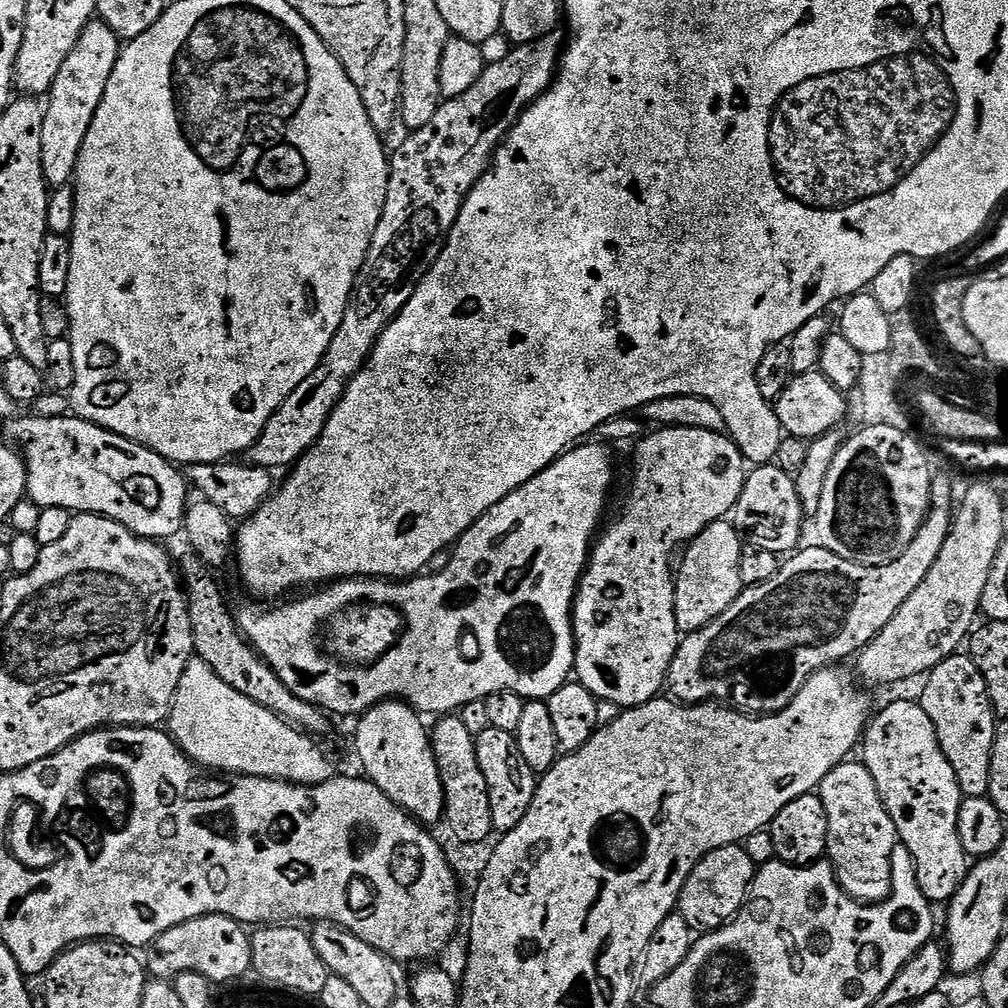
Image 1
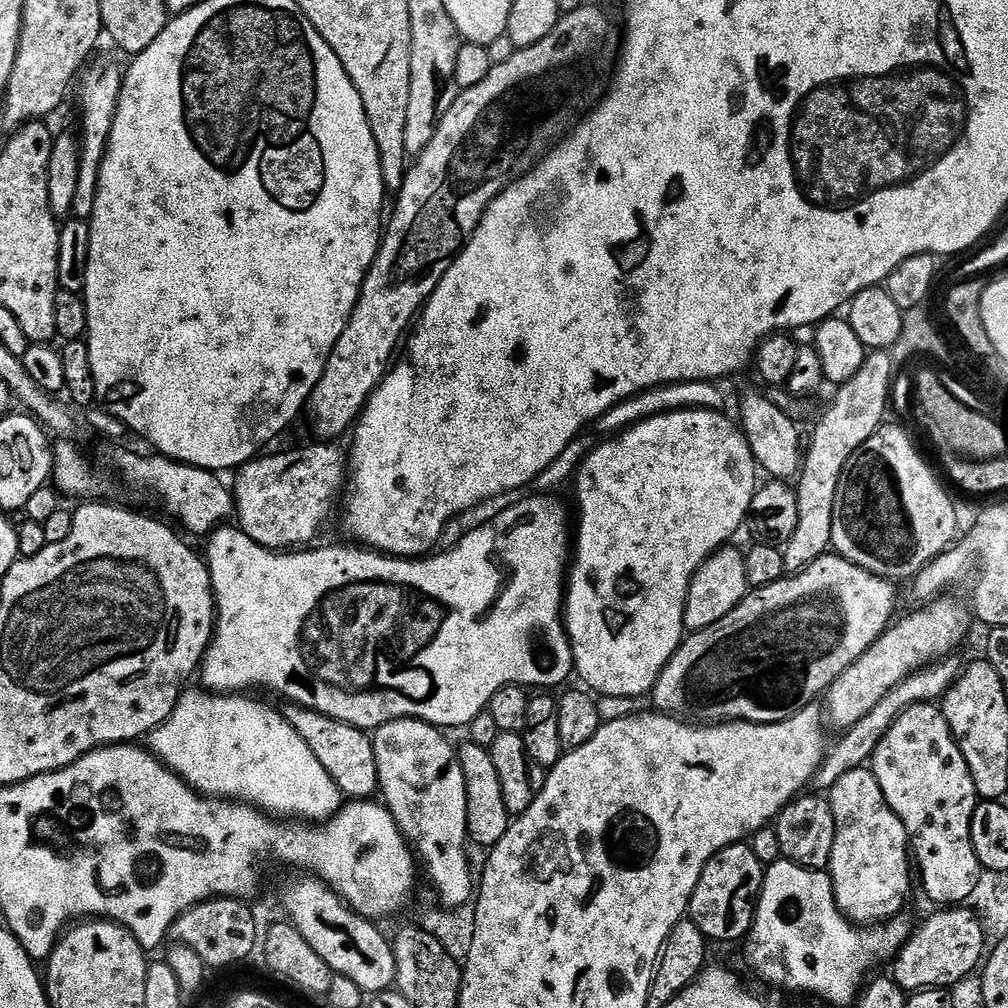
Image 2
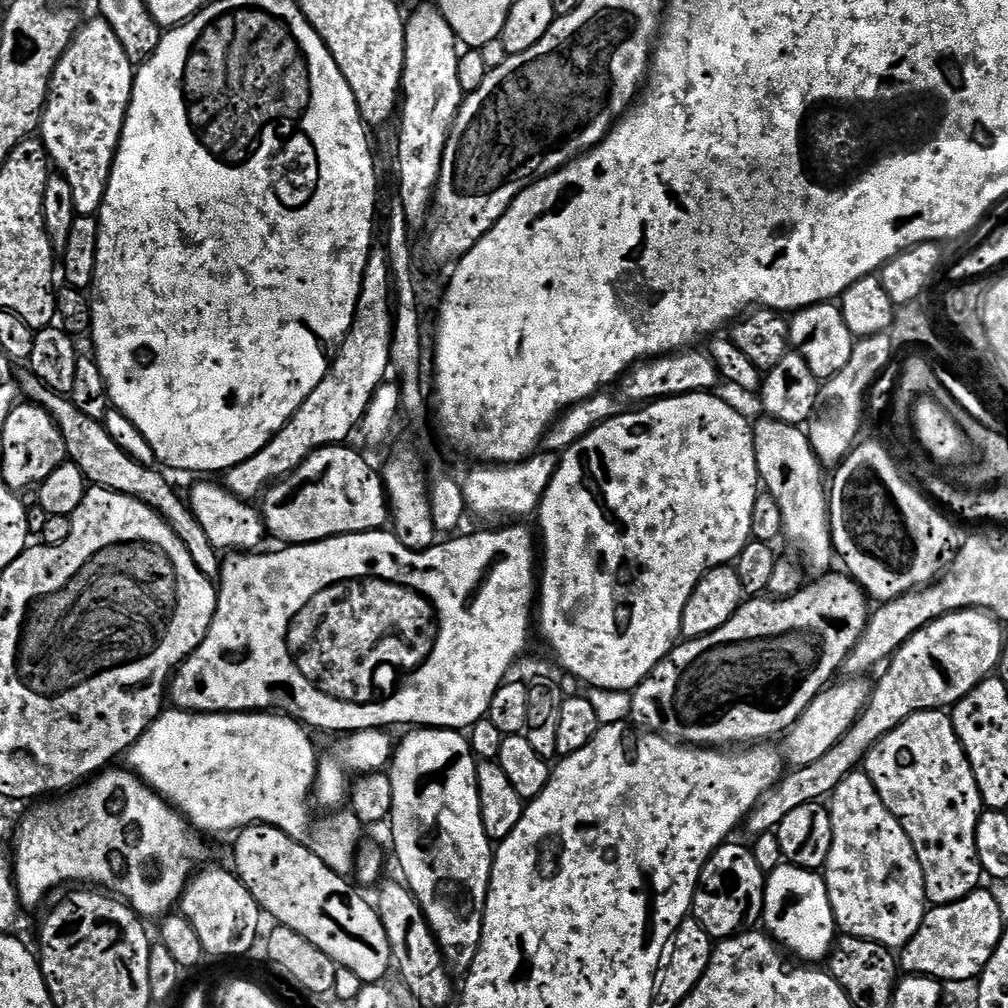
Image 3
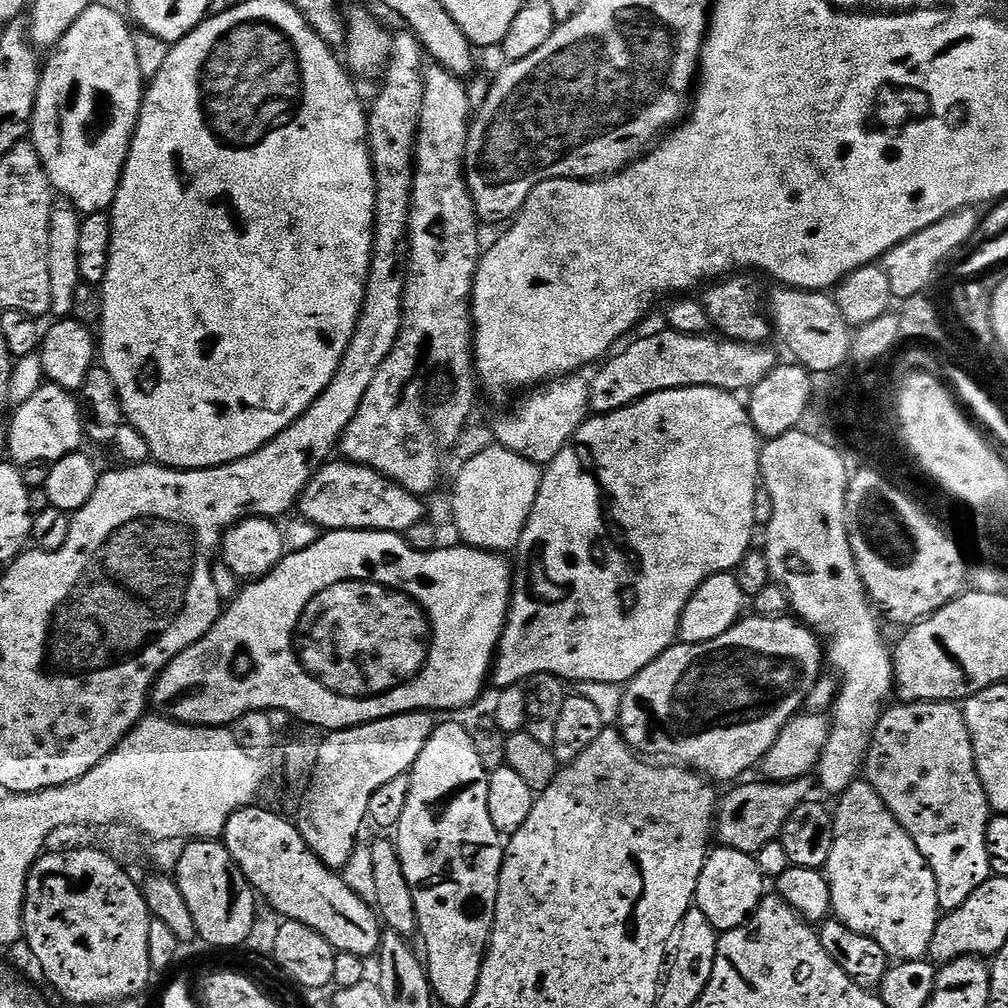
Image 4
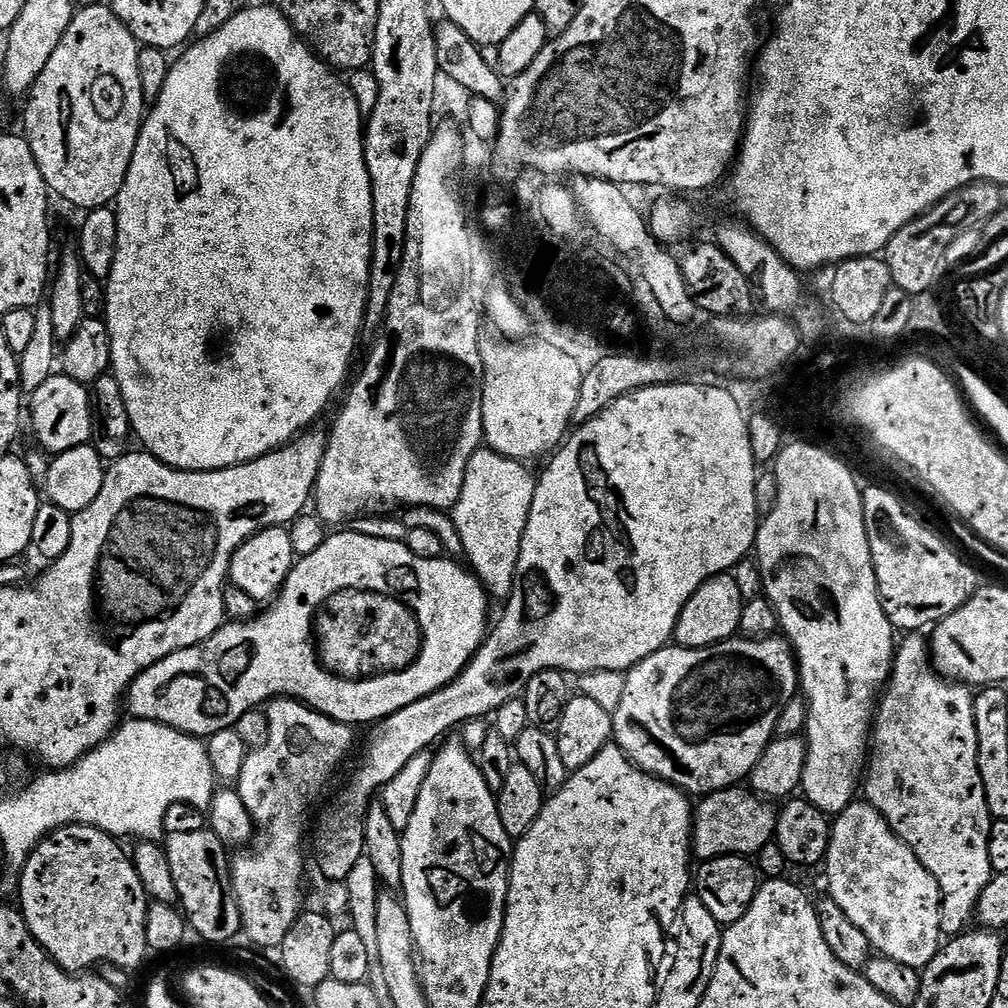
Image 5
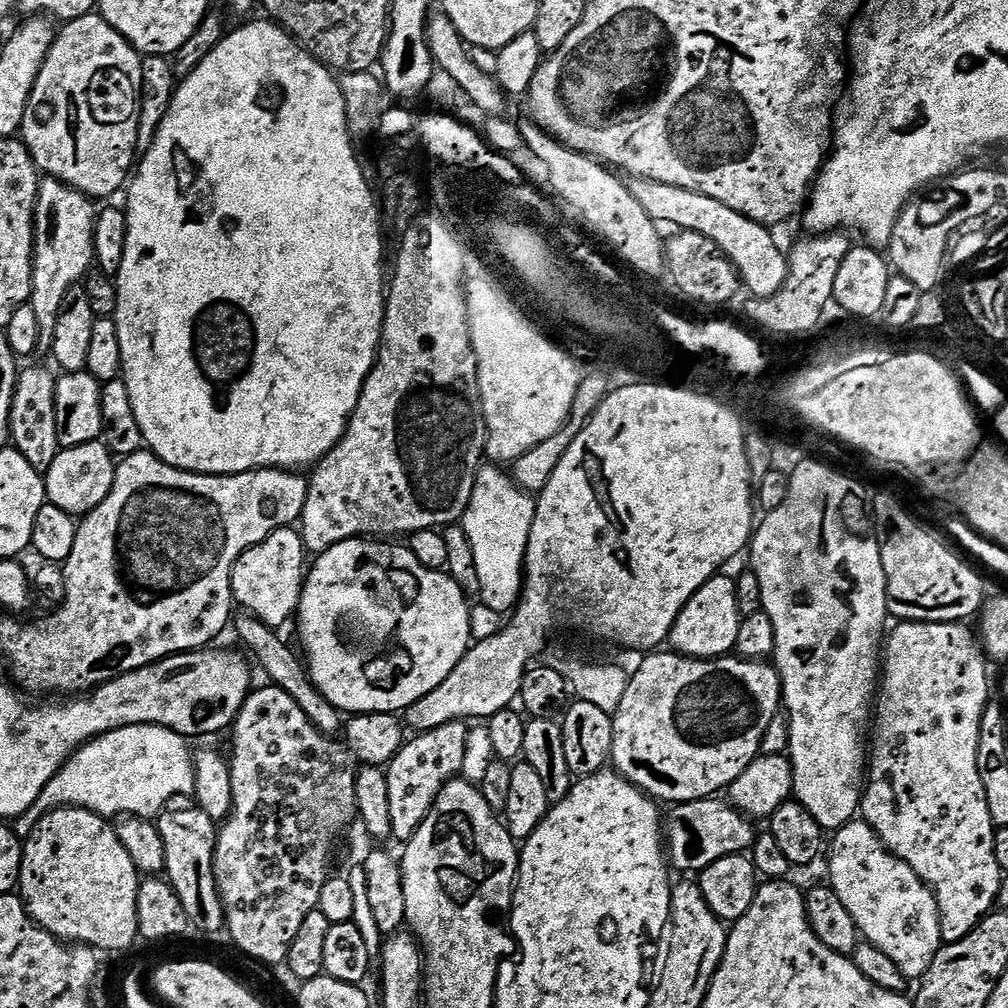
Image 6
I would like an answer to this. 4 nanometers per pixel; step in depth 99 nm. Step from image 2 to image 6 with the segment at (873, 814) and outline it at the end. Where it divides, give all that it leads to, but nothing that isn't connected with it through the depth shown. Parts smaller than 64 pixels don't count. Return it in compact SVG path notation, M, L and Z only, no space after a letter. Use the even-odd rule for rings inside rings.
M863 819L850 821L833 836L836 837L833 840L831 837L830 840L832 857L828 860L828 872L832 875L830 881L832 891L838 894L838 898L842 898L842 906L850 910L850 918L854 918L859 935L867 943L878 946L878 950L882 950L886 958L894 958L894 962L909 982L919 981L927 974L928 968L942 947L940 911L936 895L910 865L902 862L893 852L885 848L880 836Z

